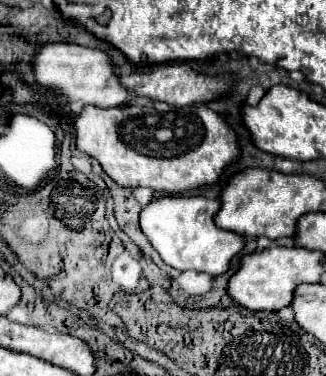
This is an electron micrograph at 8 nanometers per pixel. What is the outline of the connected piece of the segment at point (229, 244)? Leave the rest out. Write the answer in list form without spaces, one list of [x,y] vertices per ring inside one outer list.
[[[161,196],[143,208],[139,222],[165,264],[177,270],[197,270],[219,276],[231,268],[233,258],[245,246],[243,236],[215,226],[213,218],[219,208],[219,200],[209,200],[205,196]]]

